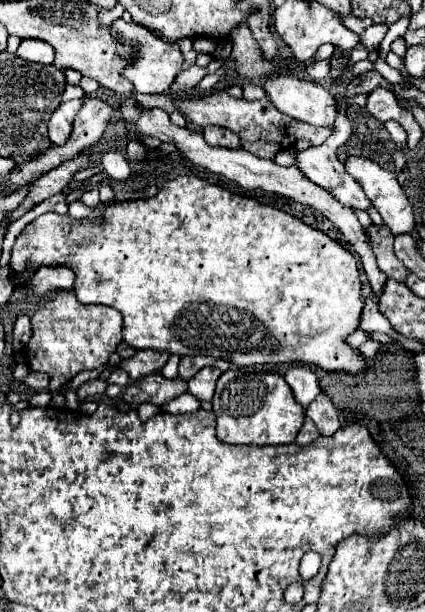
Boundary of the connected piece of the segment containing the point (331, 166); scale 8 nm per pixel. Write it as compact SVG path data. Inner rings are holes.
M339 98L341 114L339 114L339 118L337 118L337 122L335 122L333 134L325 140L325 144L321 144L321 146L317 146L317 148L313 148L313 146L311 146L311 148L307 148L307 150L297 152L297 168L299 168L299 170L301 170L301 172L311 180L311 182L315 182L317 186L325 188L333 198L337 198L341 204L349 206L351 210L369 210L369 208L371 208L371 204L369 204L369 198L365 196L365 192L363 192L361 184L357 184L357 180L353 180L353 178L345 172L343 164L339 162L339 158L337 154L335 154L335 148L338 148L347 142L347 140L349 140L349 136L353 134L351 122L349 122L349 120L347 120L347 116L345 116L347 106L349 106L349 100Z

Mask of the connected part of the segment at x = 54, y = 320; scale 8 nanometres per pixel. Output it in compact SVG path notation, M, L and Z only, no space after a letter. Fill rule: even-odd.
M59 290L51 302L45 302L41 308L35 310L35 314L31 316L31 326L33 326L33 336L23 350L23 358L27 360L31 372L47 372L49 374L49 378L51 378L49 390L51 390L51 394L55 394L55 392L59 392L59 388L65 382L69 382L81 370L95 370L109 362L109 356L115 352L115 348L121 342L123 316L115 308L109 308L109 306L81 304L75 298L73 290Z

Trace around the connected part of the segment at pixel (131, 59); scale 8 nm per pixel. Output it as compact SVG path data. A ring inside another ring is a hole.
M117 18L111 24L111 34L117 40L117 52L127 62L123 68L123 76L133 84L135 92L141 94L163 94L173 84L177 72L183 68L183 56L177 44L165 44L155 34L151 34L145 26L139 26L135 22L125 22L123 18Z

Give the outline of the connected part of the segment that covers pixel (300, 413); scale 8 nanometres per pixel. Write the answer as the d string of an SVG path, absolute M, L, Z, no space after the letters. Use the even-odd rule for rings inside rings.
M231 368L219 376L213 412L217 416L217 438L225 444L291 444L305 420L305 410L295 402L283 376L255 374L239 368Z

